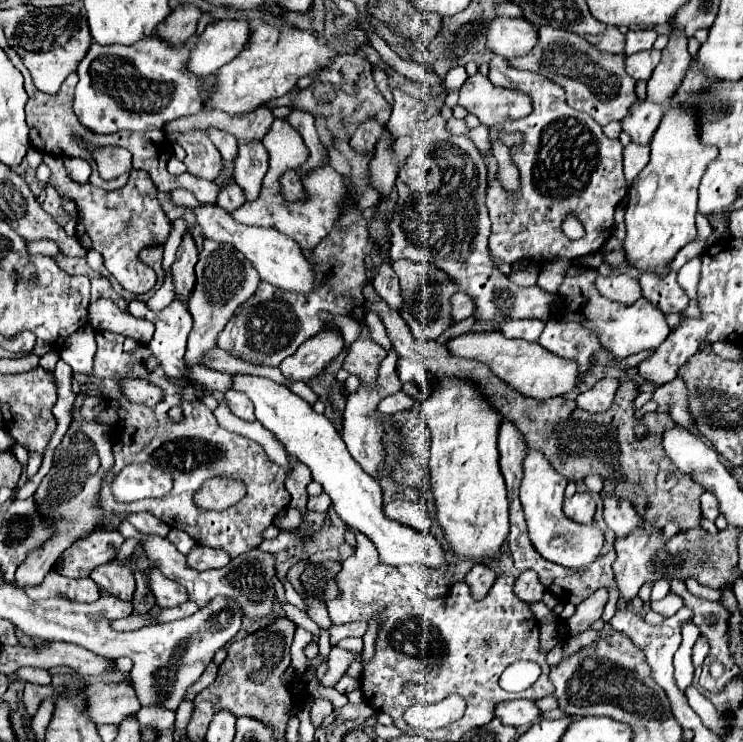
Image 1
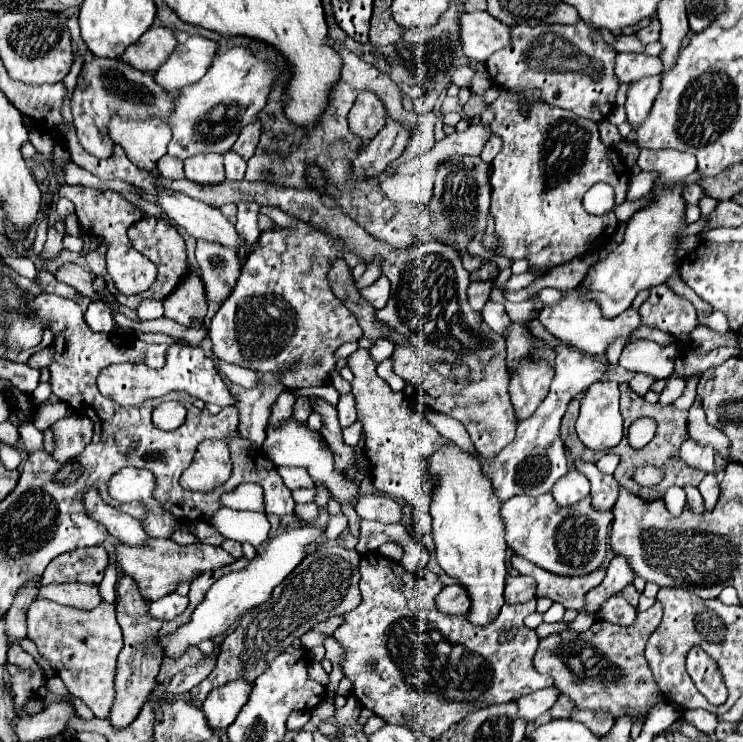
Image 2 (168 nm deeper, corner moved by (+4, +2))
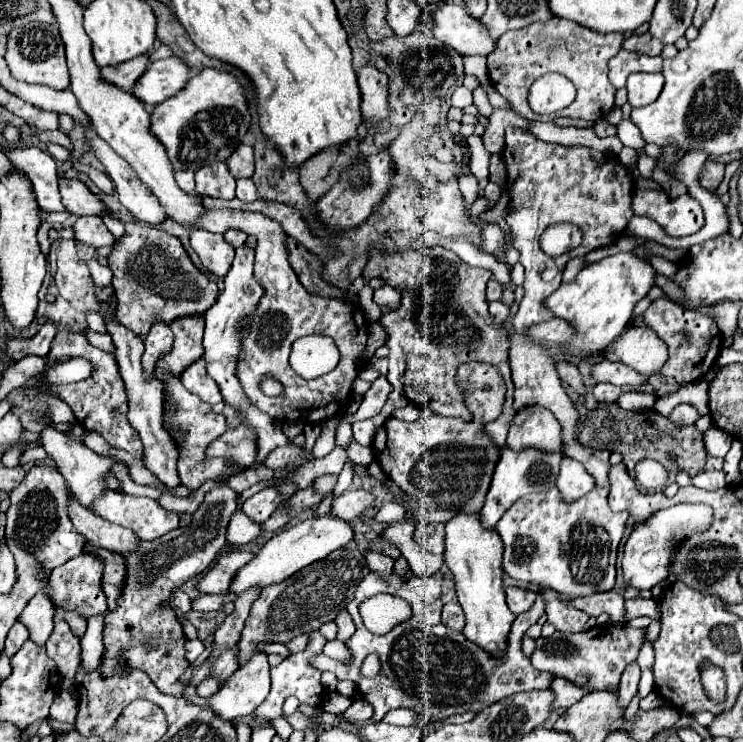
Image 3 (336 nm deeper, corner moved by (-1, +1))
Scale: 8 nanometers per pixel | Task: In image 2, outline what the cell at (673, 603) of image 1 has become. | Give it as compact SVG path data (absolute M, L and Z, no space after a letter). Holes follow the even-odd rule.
M656 600L650 610L638 614L636 624L630 628L596 620L592 628L582 634L570 630L562 634L550 634L548 638L540 640L534 666L536 670L542 670L554 678L554 686L560 690L560 694L570 698L576 710L606 710L612 712L616 720L620 716L630 716L632 722L644 726L648 712L660 700L664 700L644 656L650 634L662 622L662 612L664 608Z

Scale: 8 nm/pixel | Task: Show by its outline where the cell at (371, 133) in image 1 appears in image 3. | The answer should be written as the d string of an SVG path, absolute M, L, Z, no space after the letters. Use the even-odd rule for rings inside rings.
M365 63L359 71L357 71L357 79L359 79L359 87L361 87L361 111L363 117L367 119L367 123L371 123L371 129L375 129L377 123L381 123L387 117L387 75L379 69L375 69L375 65Z

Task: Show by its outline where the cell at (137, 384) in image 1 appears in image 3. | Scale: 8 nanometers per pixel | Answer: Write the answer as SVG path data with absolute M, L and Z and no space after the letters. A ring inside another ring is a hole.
M203 359L195 361L193 365L189 365L183 371L181 381L183 381L183 387L189 393L197 395L201 401L205 401L209 405L215 405L215 403L221 403L223 401L223 397L219 393L219 387L215 387L215 381L211 381L211 377L207 377Z

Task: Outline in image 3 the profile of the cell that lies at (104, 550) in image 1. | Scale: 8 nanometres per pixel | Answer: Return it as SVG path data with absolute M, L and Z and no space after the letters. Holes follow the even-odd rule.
M89 553L73 557L71 561L55 567L53 573L51 573L51 581L49 581L51 597L53 597L55 605L81 615L83 619L105 613L107 603L105 603L105 597L103 597L103 589L99 585L101 573L103 573L103 563L95 555L89 555Z

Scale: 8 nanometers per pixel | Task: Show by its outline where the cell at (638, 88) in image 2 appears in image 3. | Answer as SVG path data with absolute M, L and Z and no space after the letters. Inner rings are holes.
M631 73L627 77L627 91L629 103L633 107L643 107L653 103L661 89L663 89L663 75L661 73Z

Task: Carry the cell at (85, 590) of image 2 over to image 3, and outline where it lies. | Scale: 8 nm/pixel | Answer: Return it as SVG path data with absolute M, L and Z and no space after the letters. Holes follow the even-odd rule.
M37 593L29 603L27 607L23 609L19 621L23 621L23 625L27 625L29 629L29 635L33 637L35 643L39 645L45 645L47 637L51 635L51 601L47 595L43 593Z

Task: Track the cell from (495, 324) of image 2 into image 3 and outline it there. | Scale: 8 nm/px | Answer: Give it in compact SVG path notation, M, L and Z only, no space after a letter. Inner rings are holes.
M491 301L489 303L489 313L497 323L503 323L509 317L509 305L505 305L503 301Z

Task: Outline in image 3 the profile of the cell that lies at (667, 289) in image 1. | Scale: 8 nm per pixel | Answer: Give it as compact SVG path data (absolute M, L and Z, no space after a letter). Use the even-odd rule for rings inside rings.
M661 297L649 305L649 309L643 313L643 321L659 335L659 339L667 345L669 349L669 359L661 367L661 375L673 377L679 385L689 385L695 381L701 381L705 373L715 365L719 353L721 353L721 331L713 319L713 315L697 313L683 309L679 303Z

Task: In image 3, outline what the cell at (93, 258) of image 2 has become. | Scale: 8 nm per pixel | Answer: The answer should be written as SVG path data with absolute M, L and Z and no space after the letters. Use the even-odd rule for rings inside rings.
M141 221L125 223L125 237L109 255L109 269L113 271L113 287L117 295L117 319L135 335L147 335L155 323L171 325L175 319L203 315L219 295L217 283L201 273L181 241L167 235L163 229L147 227ZM119 271L129 281L119 281Z

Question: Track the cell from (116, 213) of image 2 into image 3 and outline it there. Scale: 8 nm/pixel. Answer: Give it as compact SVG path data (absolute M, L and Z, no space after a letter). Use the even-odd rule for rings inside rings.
M59 179L59 193L65 209L77 217L83 215L103 215L103 203L79 181L79 179Z

